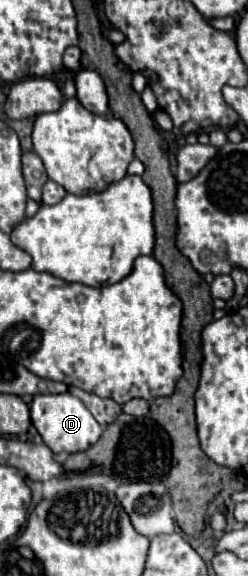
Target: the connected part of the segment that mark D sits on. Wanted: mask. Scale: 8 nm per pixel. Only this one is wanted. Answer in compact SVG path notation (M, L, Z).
M70 393L34 395L34 401L30 403L30 419L32 419L32 425L36 427L36 431L40 433L42 441L52 449L52 453L84 451L84 449L92 447L102 435L102 427L92 417L92 413L86 409L86 405Z

